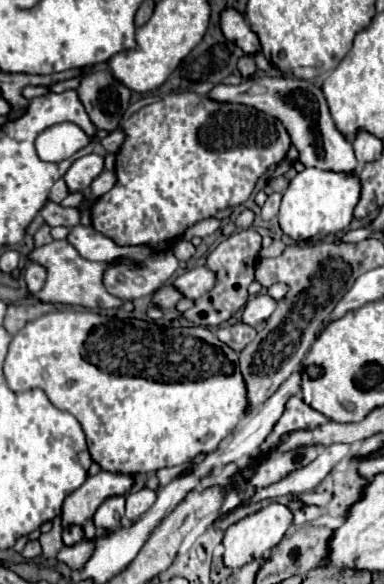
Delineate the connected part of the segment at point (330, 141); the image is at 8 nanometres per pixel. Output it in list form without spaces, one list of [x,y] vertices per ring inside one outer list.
[[[264,75],[258,79],[248,79],[240,85],[216,85],[208,93],[208,97],[216,103],[242,103],[280,119],[286,131],[290,131],[292,143],[300,151],[300,161],[306,167],[320,167],[330,171],[356,171],[358,161],[354,157],[354,149],[350,141],[332,123],[326,97],[322,89],[314,83],[294,77]]]

